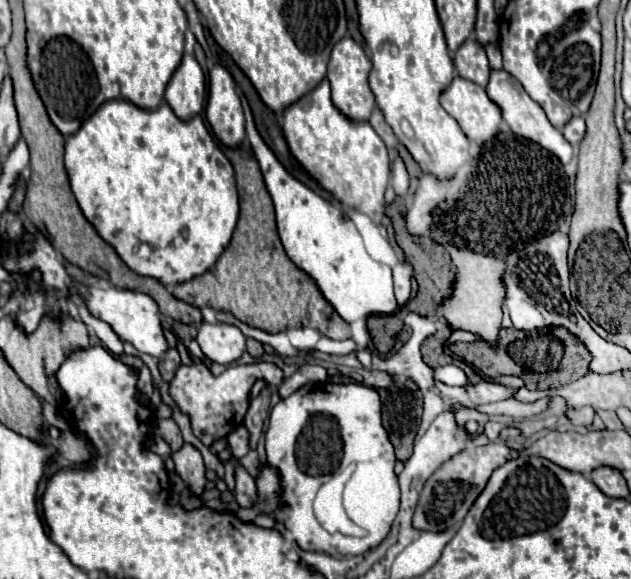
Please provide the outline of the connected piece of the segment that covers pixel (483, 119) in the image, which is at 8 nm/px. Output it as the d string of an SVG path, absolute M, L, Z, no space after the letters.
M457 76L441 94L441 104L475 144L481 146L499 134L503 114L481 86Z

